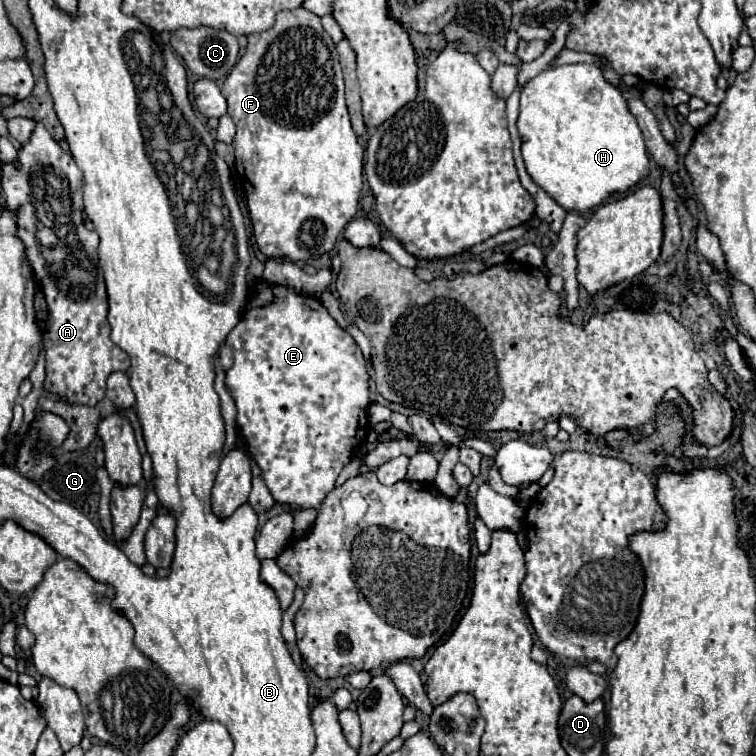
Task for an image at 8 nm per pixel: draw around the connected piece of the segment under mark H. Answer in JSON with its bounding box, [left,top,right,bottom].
[516,63,650,213]

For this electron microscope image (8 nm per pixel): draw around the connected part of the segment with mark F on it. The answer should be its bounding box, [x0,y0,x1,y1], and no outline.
[222,7,364,263]

